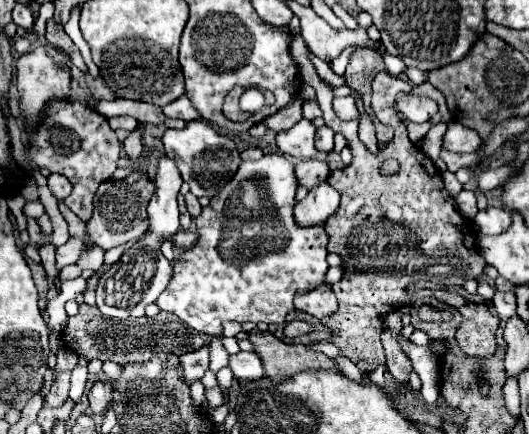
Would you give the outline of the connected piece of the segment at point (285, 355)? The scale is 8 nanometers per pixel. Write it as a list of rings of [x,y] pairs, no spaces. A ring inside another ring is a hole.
[[[254,328],[248,334],[250,342],[254,344],[256,354],[262,358],[266,376],[274,382],[284,382],[292,378],[296,372],[312,370],[312,368],[324,368],[324,370],[338,370],[336,360],[328,358],[322,352],[310,350],[310,346],[304,344],[288,344],[278,340],[274,334],[260,332]]]

